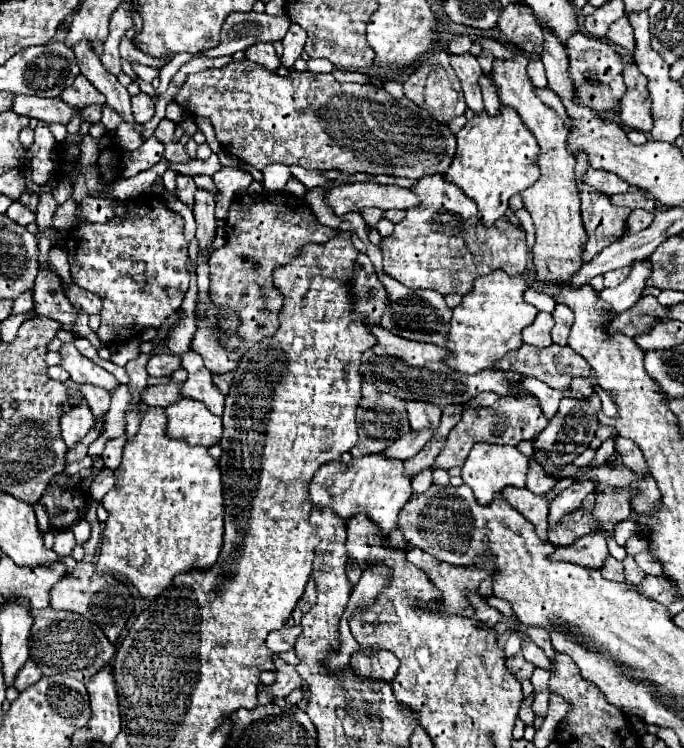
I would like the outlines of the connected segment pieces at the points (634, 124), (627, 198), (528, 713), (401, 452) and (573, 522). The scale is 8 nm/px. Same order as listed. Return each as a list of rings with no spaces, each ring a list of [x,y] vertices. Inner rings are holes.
[[[627,62],[623,68],[623,78],[627,84],[627,92],[619,104],[621,122],[639,132],[651,132],[651,98],[647,92],[647,78],[635,68],[635,62]]]
[[[631,192],[615,194],[615,196],[611,196],[611,204],[623,206],[623,208],[629,208],[629,210],[641,208],[641,210],[647,210],[647,212],[651,212],[651,214],[657,212],[657,202],[651,200],[651,198],[647,198],[647,196],[641,194],[641,192],[635,192],[635,194],[631,194]]]
[[[529,696],[529,698],[525,698],[525,700],[521,702],[521,708],[519,708],[519,718],[521,718],[525,724],[533,724],[535,714],[533,714],[533,710],[531,710],[531,696]]]
[[[421,430],[421,432],[409,432],[403,438],[395,440],[387,450],[385,450],[385,458],[387,460],[407,460],[413,458],[431,438],[433,430]]]
[[[579,508],[573,514],[563,516],[563,520],[559,520],[559,526],[553,528],[549,532],[549,542],[551,544],[573,544],[573,540],[577,540],[579,536],[591,534],[595,528],[599,528],[599,524],[591,518],[589,510]]]

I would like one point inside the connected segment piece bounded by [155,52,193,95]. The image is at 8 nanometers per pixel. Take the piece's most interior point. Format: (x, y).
(170, 69)

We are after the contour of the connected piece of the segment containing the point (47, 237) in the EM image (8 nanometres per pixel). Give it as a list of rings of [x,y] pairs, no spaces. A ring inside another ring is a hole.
[[[55,230],[37,232],[41,252],[39,252],[39,274],[37,274],[35,290],[33,290],[35,314],[37,316],[47,316],[47,318],[53,318],[53,320],[61,322],[61,326],[67,332],[71,332],[75,338],[79,338],[73,332],[73,326],[77,322],[77,310],[71,306],[71,302],[63,294],[61,278],[49,268],[47,258],[49,258],[49,250],[55,244],[55,240],[51,240],[51,238],[59,238],[59,236],[51,236],[51,234],[57,234],[57,232]]]

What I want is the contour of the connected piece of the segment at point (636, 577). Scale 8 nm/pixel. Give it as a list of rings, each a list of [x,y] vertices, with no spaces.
[[[627,556],[627,558],[623,560],[623,564],[625,564],[625,578],[627,578],[629,582],[633,582],[633,584],[639,584],[645,574],[643,574],[643,572],[639,570],[639,566],[635,564],[635,558],[633,558],[633,556]]]

